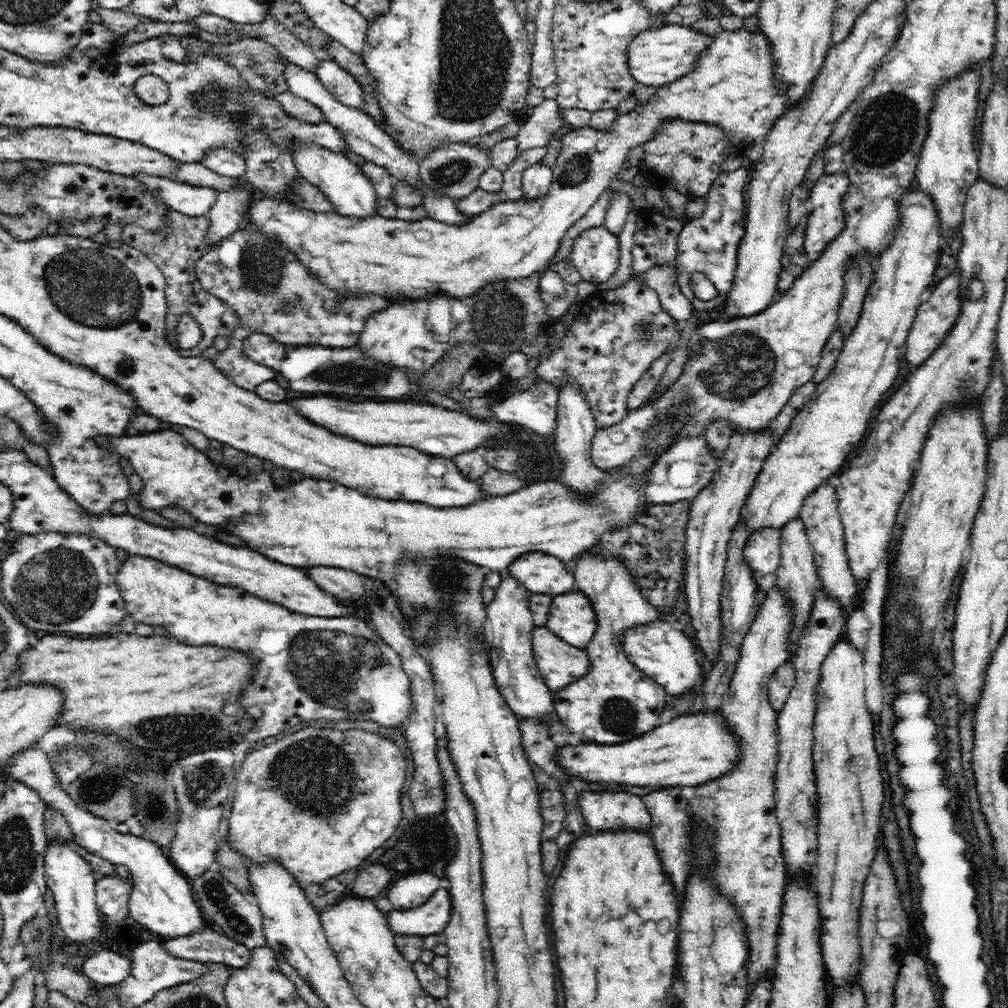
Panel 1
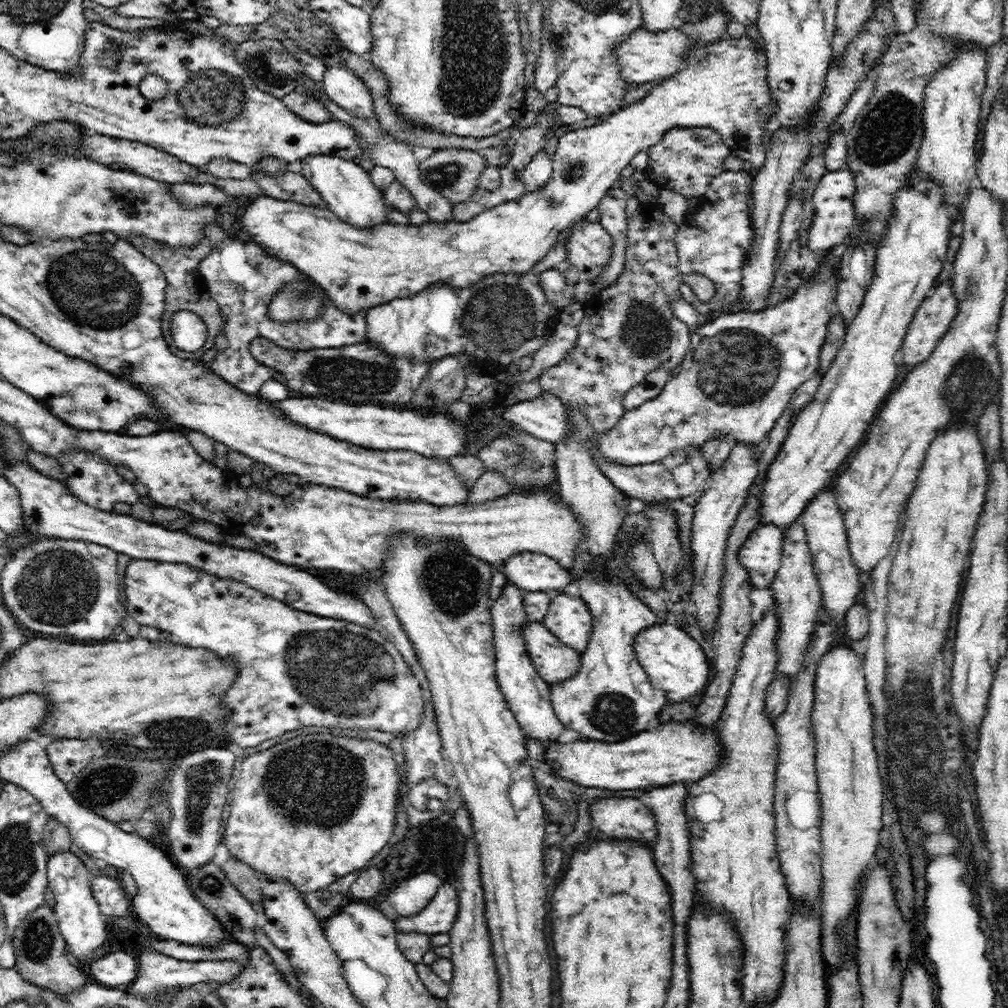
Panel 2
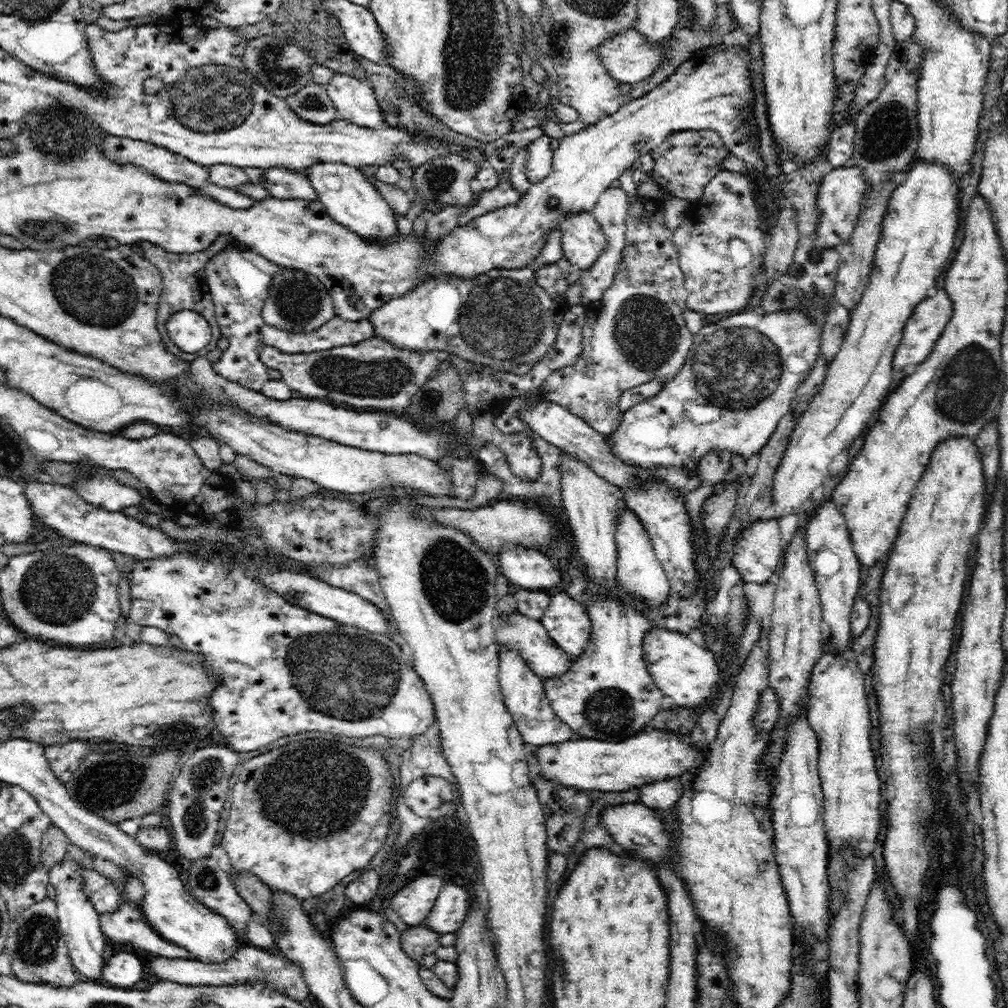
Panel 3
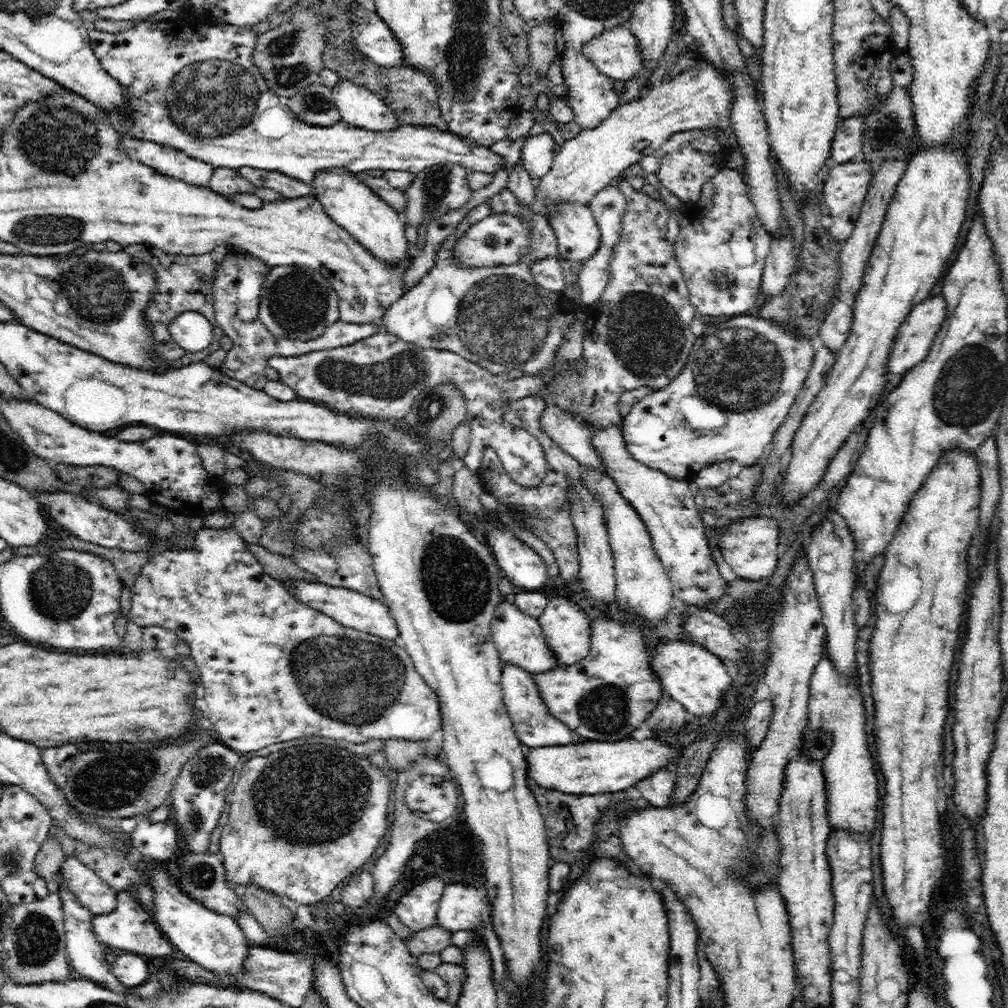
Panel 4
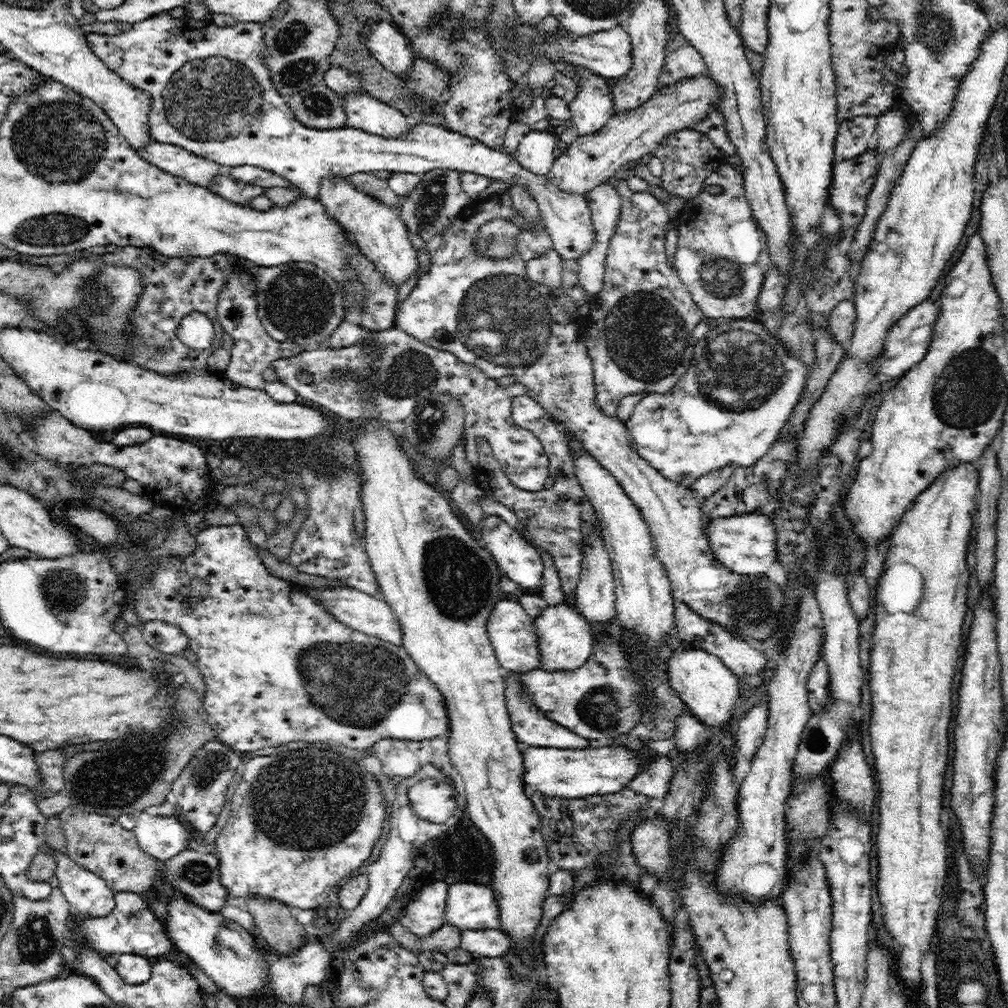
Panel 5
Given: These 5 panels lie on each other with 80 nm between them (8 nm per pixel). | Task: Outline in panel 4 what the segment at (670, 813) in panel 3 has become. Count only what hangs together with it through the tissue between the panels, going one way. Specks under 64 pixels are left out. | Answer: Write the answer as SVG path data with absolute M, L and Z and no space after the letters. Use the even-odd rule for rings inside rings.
M664 768L660 772L654 772L652 776L644 778L642 782L636 784L634 789L640 791L641 795L648 801L652 807L666 807L674 790L676 787L676 774Z

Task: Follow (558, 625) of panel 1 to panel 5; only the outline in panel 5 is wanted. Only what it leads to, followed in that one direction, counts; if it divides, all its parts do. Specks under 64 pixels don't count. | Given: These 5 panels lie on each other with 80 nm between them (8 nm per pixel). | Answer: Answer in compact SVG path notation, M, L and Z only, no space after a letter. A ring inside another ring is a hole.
M563 601L555 606L548 606L533 621L539 642L540 669L548 672L576 670L590 658L593 650L592 628L575 605Z

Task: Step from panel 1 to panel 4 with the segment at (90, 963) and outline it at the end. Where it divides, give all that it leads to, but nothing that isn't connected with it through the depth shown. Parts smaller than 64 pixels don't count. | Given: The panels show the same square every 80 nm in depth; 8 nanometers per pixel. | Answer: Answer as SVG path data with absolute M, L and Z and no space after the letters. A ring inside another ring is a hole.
M126 952L118 955L110 964L112 976L129 987L137 987L144 983L150 977L151 972L147 958L137 953Z

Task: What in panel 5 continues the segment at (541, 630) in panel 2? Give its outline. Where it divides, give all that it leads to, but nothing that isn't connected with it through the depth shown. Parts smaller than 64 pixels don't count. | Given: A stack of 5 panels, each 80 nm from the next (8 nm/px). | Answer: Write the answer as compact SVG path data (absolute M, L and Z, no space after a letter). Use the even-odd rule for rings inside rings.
M501 598L488 619L487 634L503 671L528 672L539 668L540 649L533 618L518 600Z

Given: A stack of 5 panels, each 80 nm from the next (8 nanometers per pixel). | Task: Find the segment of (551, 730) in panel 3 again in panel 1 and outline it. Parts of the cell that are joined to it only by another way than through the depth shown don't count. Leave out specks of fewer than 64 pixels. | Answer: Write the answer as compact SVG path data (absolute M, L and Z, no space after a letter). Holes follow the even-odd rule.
M504 572L495 590L494 600L487 605L487 618L490 619L494 634L493 650L497 653L493 676L499 691L517 718L546 720L555 712L554 693L544 683L534 656L532 631L536 626L529 607L530 595L527 588L520 588L518 580Z

